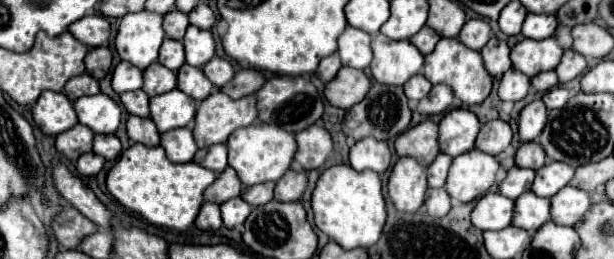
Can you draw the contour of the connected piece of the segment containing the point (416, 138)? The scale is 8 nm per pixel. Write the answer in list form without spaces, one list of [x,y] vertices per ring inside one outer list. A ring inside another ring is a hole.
[[[423,121],[397,137],[395,151],[399,157],[413,155],[421,165],[429,167],[439,155],[437,137],[439,137],[439,127],[433,121]]]

